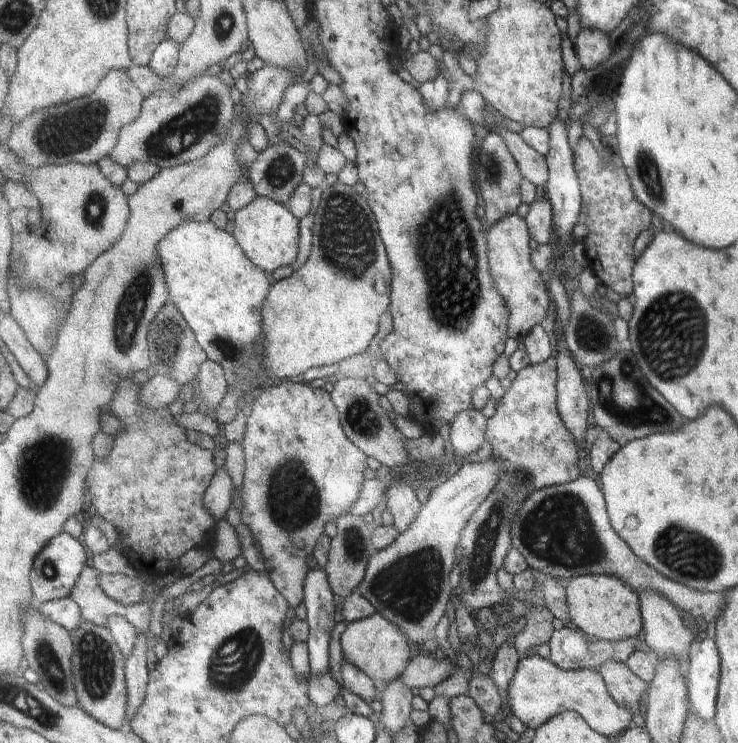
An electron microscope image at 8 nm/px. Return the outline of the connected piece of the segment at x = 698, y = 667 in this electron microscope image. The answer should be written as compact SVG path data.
M713 639L692 640L685 674L687 698L702 719L714 716L720 658Z

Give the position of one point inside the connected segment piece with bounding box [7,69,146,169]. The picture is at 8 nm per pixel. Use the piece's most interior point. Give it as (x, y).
(84, 131)

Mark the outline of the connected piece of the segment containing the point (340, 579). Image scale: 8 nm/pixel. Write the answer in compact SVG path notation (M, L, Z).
M349 513L339 517L336 526L337 534L332 539L329 562L324 569L328 574L328 581L334 594L346 599L353 591L357 590L363 580L366 580L367 567L371 557L378 550L372 541L373 528L365 523L363 517Z

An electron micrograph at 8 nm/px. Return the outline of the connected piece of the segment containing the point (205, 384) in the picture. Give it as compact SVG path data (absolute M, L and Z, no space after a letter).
M211 357L201 365L200 373L198 374L197 382L199 383L199 389L201 396L203 398L202 409L209 409L214 412L216 417L216 412L221 403L225 400L228 390L228 380L226 379L225 367Z

